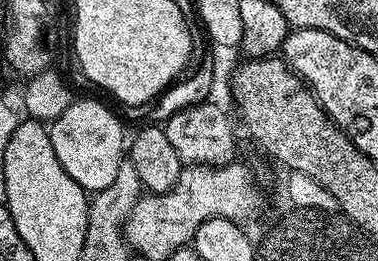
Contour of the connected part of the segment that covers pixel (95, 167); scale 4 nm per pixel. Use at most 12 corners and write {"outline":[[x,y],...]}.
{"outline":[[73,100],[48,134],[66,175],[101,193],[126,161],[124,125]]}

